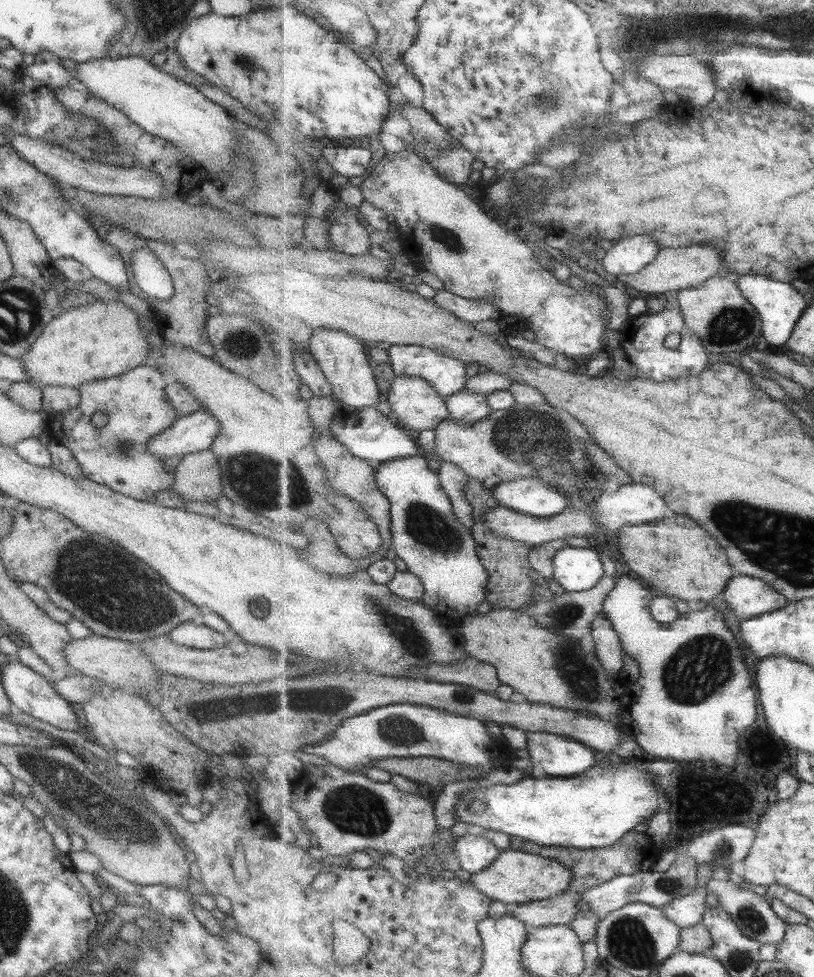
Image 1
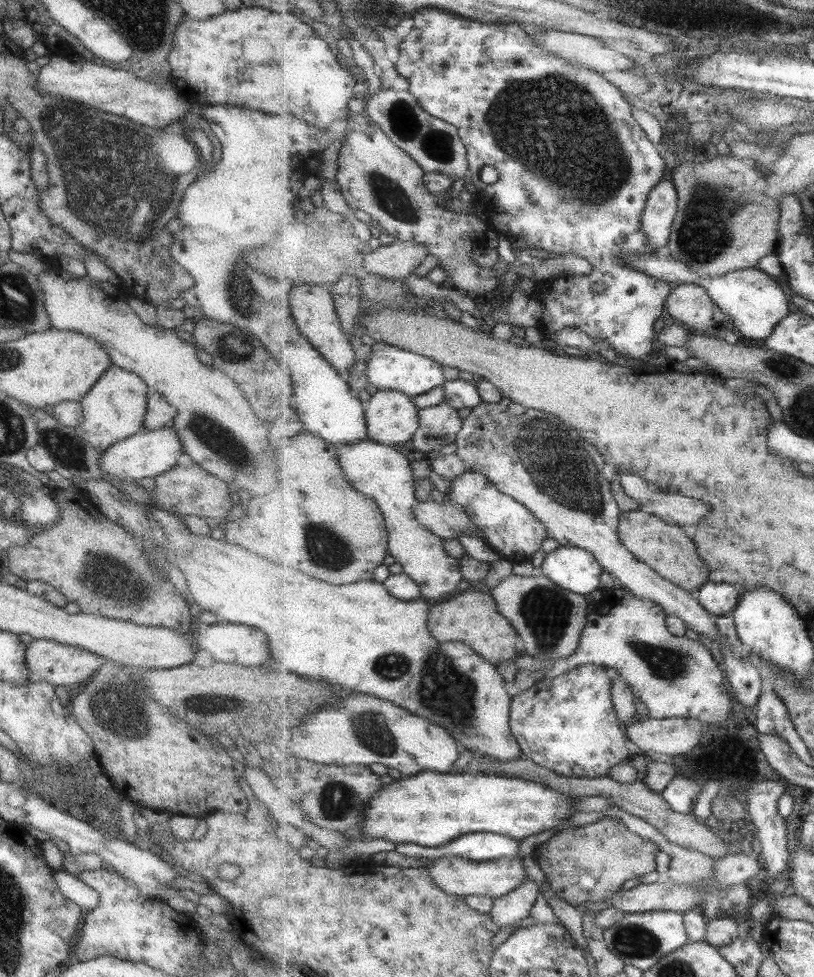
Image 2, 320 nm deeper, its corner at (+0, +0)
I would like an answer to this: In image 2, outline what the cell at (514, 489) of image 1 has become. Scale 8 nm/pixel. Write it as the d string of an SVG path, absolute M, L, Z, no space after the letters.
M474 470L455 477L451 480L450 491L445 494L445 498L458 504L470 516L472 524L479 531L479 537L491 549L496 551L503 560L512 563L531 561L532 556L541 550L543 540L550 538L547 527L529 510L523 503L517 502L511 495L503 494L498 486L490 481L485 474L479 474Z

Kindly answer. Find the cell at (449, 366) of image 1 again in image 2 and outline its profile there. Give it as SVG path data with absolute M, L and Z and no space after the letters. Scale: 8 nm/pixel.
M376 342L372 346L372 355L368 362L367 376L369 382L381 390L400 390L405 395L413 398L435 390L438 386L444 386L446 375L442 364L427 355L417 354L415 351L403 350L385 342Z

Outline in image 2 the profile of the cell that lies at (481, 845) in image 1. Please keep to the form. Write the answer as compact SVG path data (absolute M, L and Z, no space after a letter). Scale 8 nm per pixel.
M471 833L456 838L449 844L427 848L412 842L397 844L395 851L408 857L436 859L445 855L462 856L476 861L515 858L520 856L521 841L495 833Z

